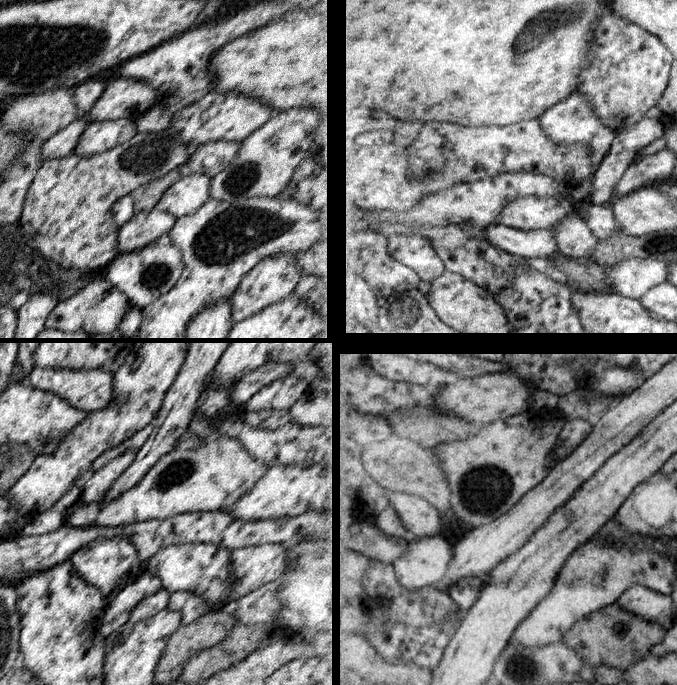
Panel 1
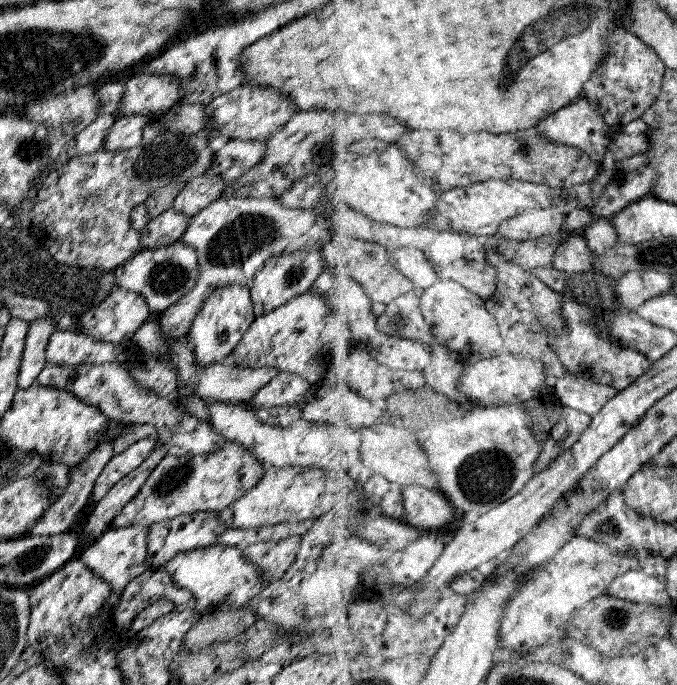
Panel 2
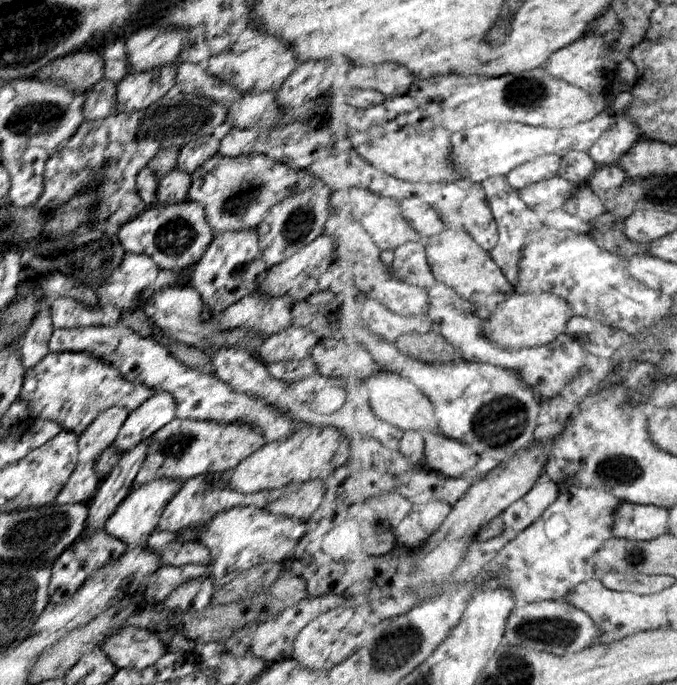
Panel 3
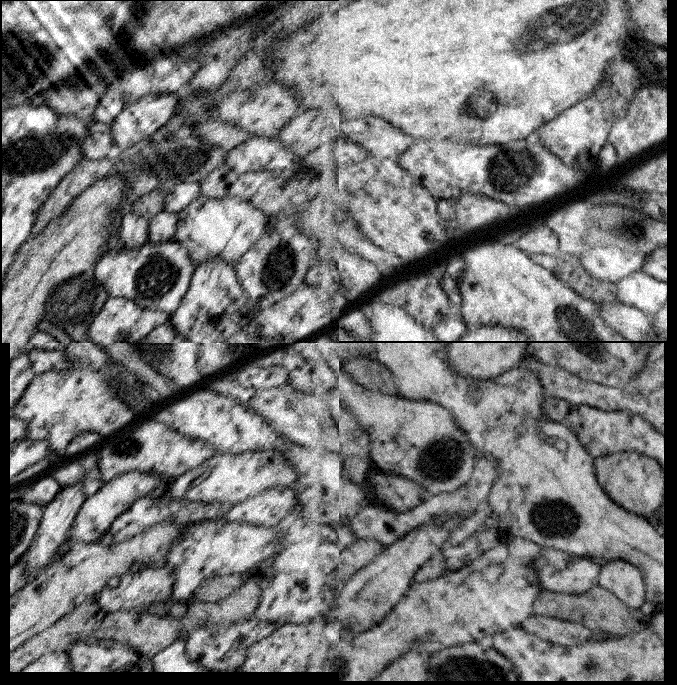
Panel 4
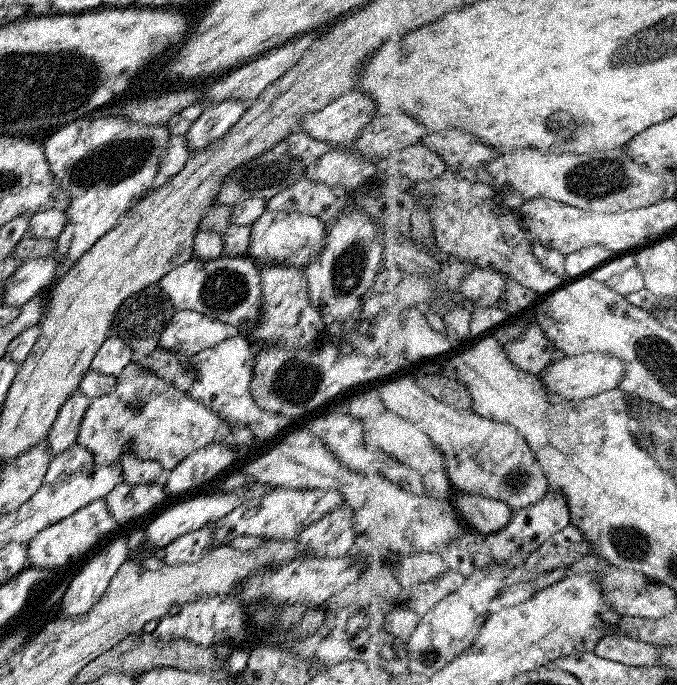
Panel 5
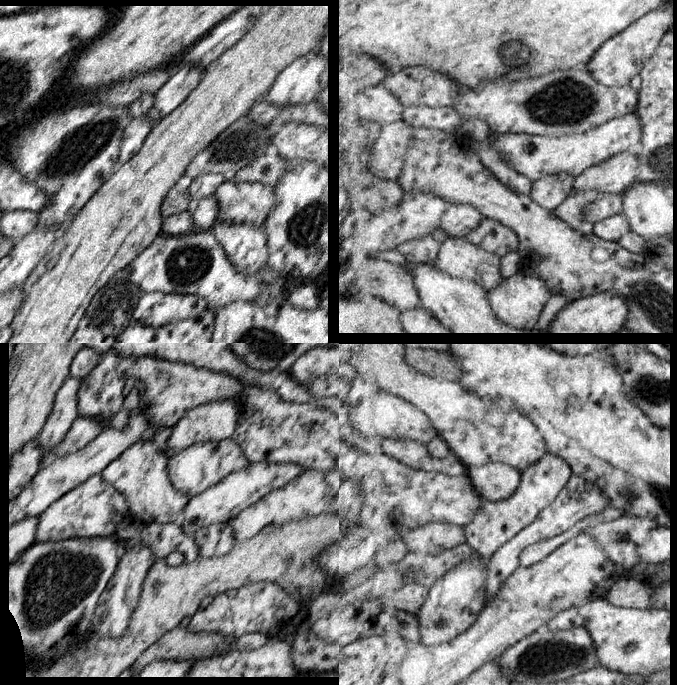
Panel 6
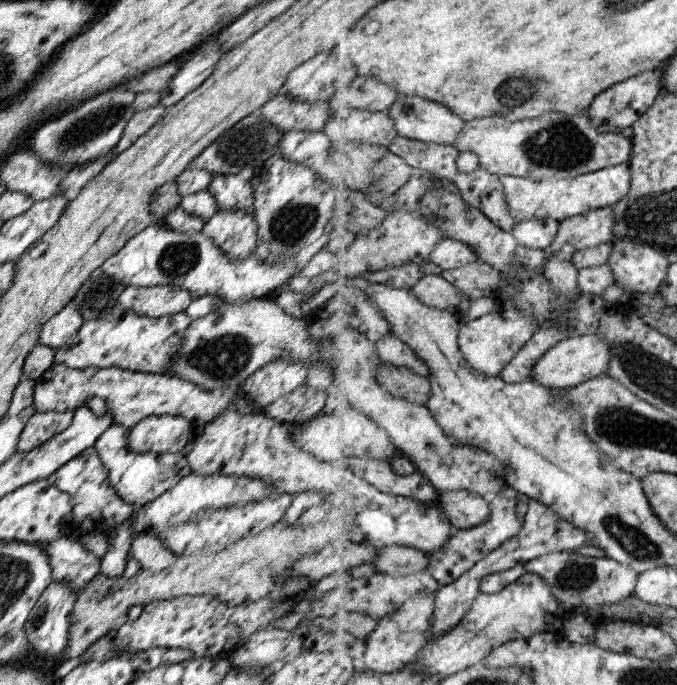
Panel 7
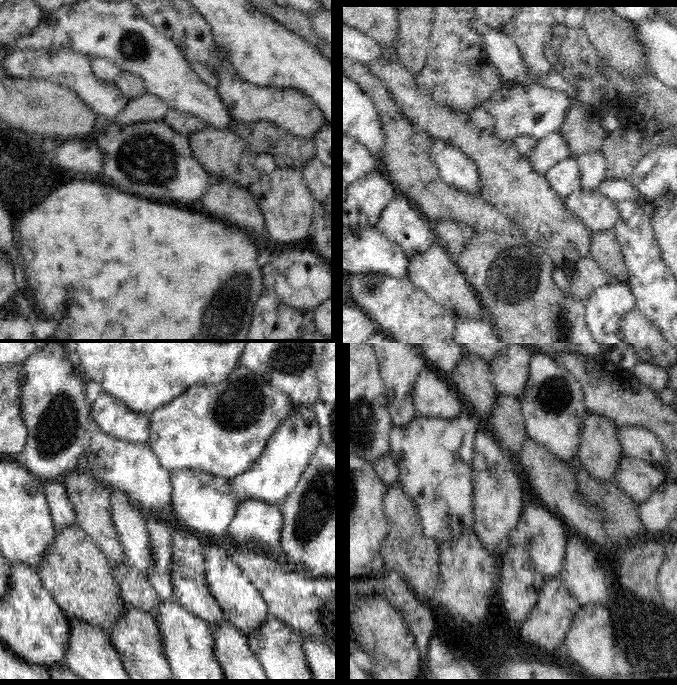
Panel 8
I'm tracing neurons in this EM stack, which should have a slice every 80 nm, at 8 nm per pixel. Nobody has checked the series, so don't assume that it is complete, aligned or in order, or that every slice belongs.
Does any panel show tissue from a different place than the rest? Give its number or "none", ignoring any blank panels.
8

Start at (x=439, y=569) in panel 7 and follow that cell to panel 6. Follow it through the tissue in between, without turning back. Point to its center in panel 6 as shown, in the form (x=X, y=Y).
(x=497, y=522)

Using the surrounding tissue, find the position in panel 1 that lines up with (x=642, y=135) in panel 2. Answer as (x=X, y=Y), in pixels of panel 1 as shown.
(x=649, y=125)

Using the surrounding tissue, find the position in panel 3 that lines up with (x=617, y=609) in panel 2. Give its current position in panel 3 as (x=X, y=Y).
(x=637, y=549)

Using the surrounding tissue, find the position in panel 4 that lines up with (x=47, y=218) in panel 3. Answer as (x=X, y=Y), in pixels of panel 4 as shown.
(x=29, y=255)

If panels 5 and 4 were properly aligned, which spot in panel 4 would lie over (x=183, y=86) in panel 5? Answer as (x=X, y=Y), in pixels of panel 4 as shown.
(x=117, y=70)

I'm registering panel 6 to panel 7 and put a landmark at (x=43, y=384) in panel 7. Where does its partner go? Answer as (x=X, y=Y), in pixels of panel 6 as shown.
(x=88, y=383)

